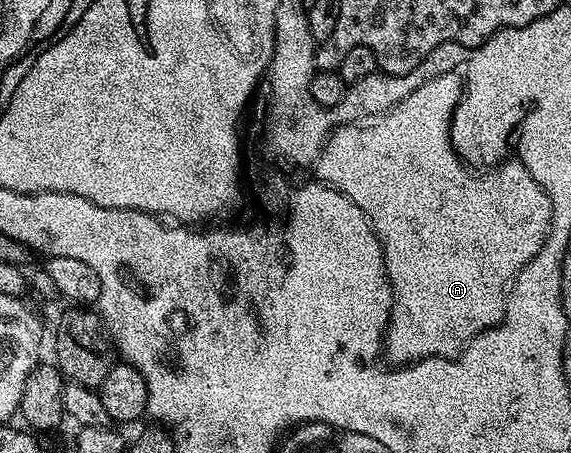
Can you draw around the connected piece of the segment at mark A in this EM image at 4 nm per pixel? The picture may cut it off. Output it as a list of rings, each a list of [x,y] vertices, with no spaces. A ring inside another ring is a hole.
[[[446,70],[442,76],[423,82],[423,86],[419,86],[419,90],[411,90],[411,94],[407,94],[407,98],[403,98],[403,102],[396,104],[391,111],[384,113],[376,122],[369,122],[373,124],[362,123],[358,126],[356,123],[349,122],[336,129],[322,146],[321,155],[317,157],[315,165],[315,171],[321,175],[318,177],[324,183],[336,188],[338,192],[344,192],[349,197],[349,201],[355,206],[359,206],[359,210],[363,210],[363,214],[369,217],[369,223],[373,225],[385,255],[385,274],[389,277],[393,290],[394,302],[391,319],[387,325],[393,331],[393,352],[397,352],[397,348],[399,348],[399,344],[395,346],[397,340],[401,340],[401,344],[411,342],[411,336],[405,336],[407,330],[419,330],[417,336],[413,334],[413,356],[417,361],[429,357],[452,361],[461,355],[465,347],[469,346],[469,340],[475,339],[480,332],[494,328],[502,322],[511,281],[525,267],[525,264],[531,262],[539,254],[541,247],[545,245],[553,212],[549,195],[539,186],[539,182],[535,182],[535,178],[531,178],[531,174],[523,167],[520,159],[509,158],[496,165],[495,170],[486,171],[484,174],[474,174],[463,163],[457,151],[453,149],[453,143],[449,140],[449,124],[453,120],[453,112],[457,108],[457,103],[461,100],[461,92],[465,89],[462,73],[453,71],[457,70]],[[467,312],[477,312],[477,320],[465,322]],[[433,330],[441,330],[441,340],[433,340],[435,338]]]

